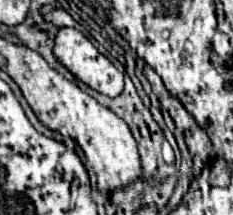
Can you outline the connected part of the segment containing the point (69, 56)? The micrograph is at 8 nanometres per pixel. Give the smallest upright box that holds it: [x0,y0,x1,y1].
[54,28,124,96]

